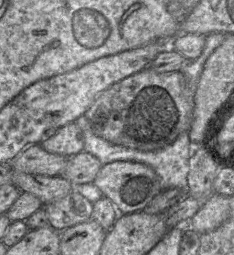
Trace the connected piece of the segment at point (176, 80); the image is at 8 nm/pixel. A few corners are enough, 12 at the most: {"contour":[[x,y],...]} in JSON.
{"contour":[[147,67],[83,116],[112,144],[155,151],[189,131],[195,90]]}

